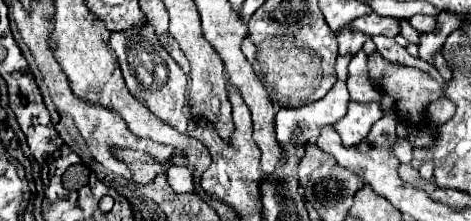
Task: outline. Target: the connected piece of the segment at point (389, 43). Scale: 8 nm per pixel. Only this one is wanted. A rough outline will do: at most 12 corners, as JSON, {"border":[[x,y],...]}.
{"border":[[373,37],[385,59],[423,69],[439,83],[446,82],[432,65],[409,55],[395,39]]}

